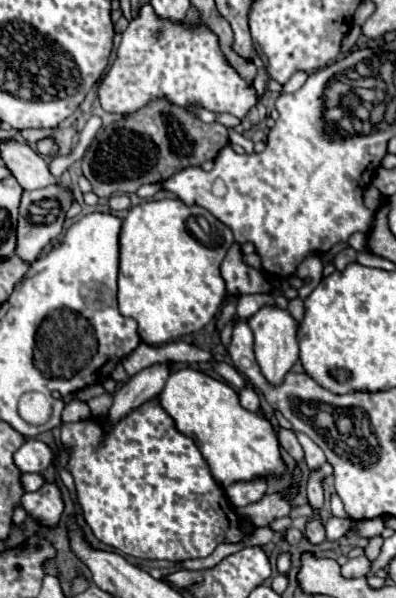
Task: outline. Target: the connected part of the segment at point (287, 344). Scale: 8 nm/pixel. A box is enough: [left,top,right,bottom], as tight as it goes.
[249,305,299,385]

